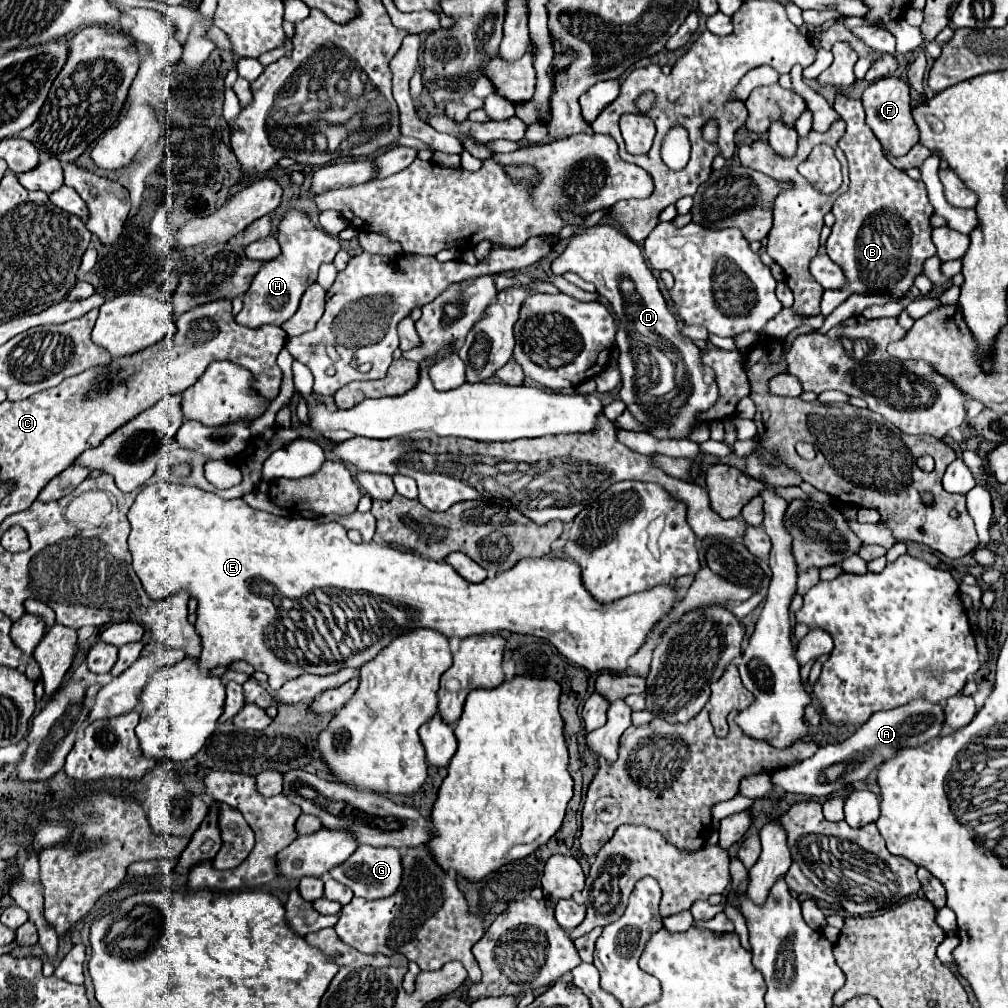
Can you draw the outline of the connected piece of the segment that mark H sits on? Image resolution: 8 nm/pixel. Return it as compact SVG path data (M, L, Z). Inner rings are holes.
M290 211L278 225L278 243L282 245L280 257L268 261L254 277L250 289L244 293L244 307L236 315L236 321L246 327L260 327L260 325L282 325L290 319L304 295L306 287L316 279L318 267L326 261L332 261L340 249L338 239L324 233L316 227L302 211Z

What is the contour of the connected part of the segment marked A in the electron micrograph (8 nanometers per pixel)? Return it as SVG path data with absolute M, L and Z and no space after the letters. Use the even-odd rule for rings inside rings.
M922 699L910 701L890 711L878 711L846 741L820 747L810 759L804 759L794 767L778 769L772 773L772 777L784 777L784 789L792 793L804 793L814 797L830 795L852 785L854 781L864 781L870 771L898 755L904 747L920 747L920 743L938 737L938 733L942 731L942 723L942 705Z

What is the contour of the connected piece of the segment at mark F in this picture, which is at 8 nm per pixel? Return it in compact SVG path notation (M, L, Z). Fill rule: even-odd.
M882 77L862 93L862 105L866 111L866 123L878 137L884 151L892 157L900 157L908 153L912 145L918 143L916 139L916 125L912 123L912 107L910 107L910 87L896 77Z

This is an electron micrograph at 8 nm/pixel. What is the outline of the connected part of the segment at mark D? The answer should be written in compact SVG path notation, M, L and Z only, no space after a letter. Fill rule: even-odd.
M594 225L590 229L578 229L566 249L552 259L552 273L564 275L566 271L576 273L584 281L590 281L596 285L596 293L608 299L612 305L612 311L618 319L618 333L616 333L616 345L620 349L618 365L622 373L622 389L620 399L626 403L626 409L632 413L632 417L648 427L648 433L656 439L688 439L692 429L696 427L698 413L708 411L716 399L718 399L718 385L716 385L716 373L712 367L706 367L702 363L702 351L694 345L694 341L680 333L678 319L670 311L660 285L658 277L652 273L652 269L646 265L644 255L640 247L628 239L622 231L614 229L612 225ZM668 359L672 363L672 383L666 383L666 377L660 377L660 361Z

